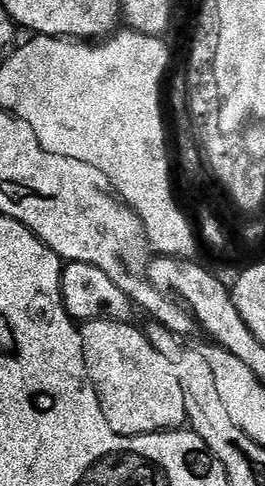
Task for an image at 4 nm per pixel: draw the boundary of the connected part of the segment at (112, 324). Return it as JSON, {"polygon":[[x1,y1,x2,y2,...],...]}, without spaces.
{"polygon":[[100,318,89,320,82,325,83,353,87,359,89,384,99,395,103,407,102,419,115,436,147,436,150,432,169,432,179,430,187,424,185,414,185,394,181,394,181,382,169,366,169,358,161,354,149,342,146,331,135,329,136,325,121,320]]}

